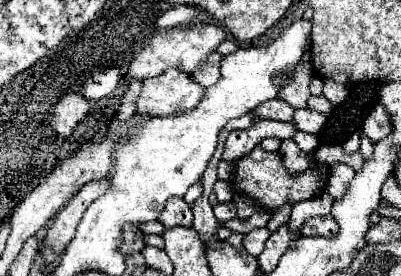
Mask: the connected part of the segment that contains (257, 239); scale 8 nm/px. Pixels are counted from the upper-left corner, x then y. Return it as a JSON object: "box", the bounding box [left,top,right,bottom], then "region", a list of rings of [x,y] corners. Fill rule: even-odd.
{"box":[242,229,270,257],"region":[[[252,229],[248,235],[244,235],[244,241],[242,241],[242,247],[248,255],[252,257],[258,257],[264,249],[264,243],[266,239],[270,237],[270,233],[266,229]]]}

